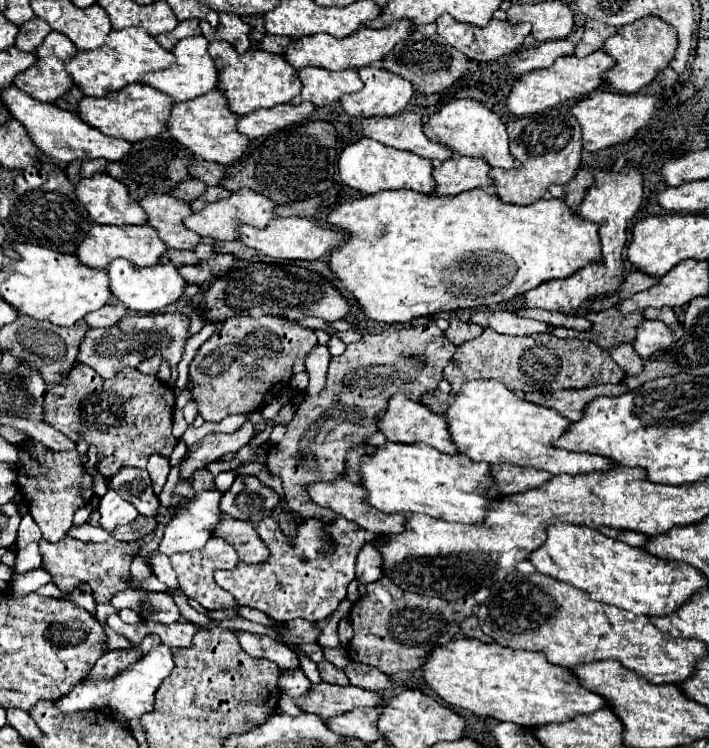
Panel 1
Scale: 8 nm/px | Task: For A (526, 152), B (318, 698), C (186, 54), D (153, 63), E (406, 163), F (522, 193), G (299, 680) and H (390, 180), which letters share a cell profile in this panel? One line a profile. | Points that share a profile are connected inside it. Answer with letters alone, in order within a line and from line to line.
A F
B
C
D
E H
G

